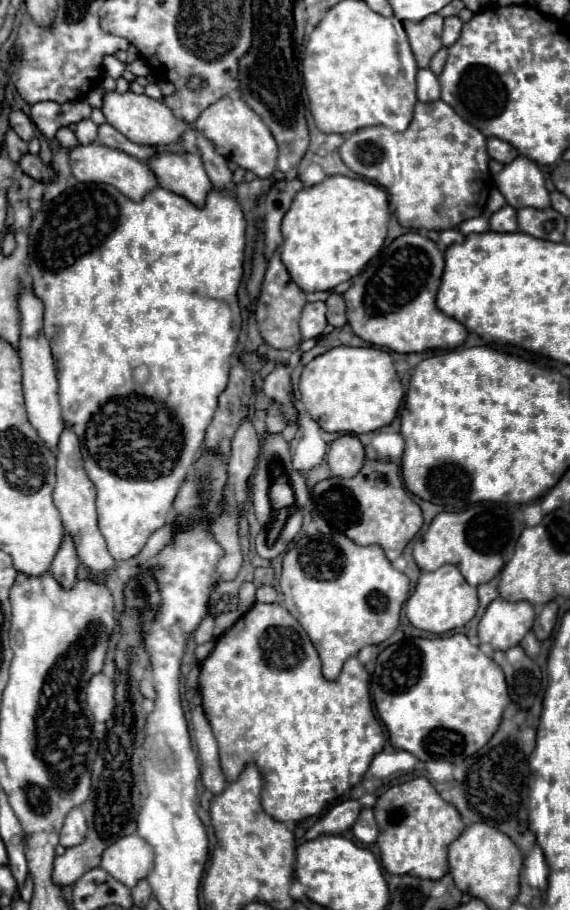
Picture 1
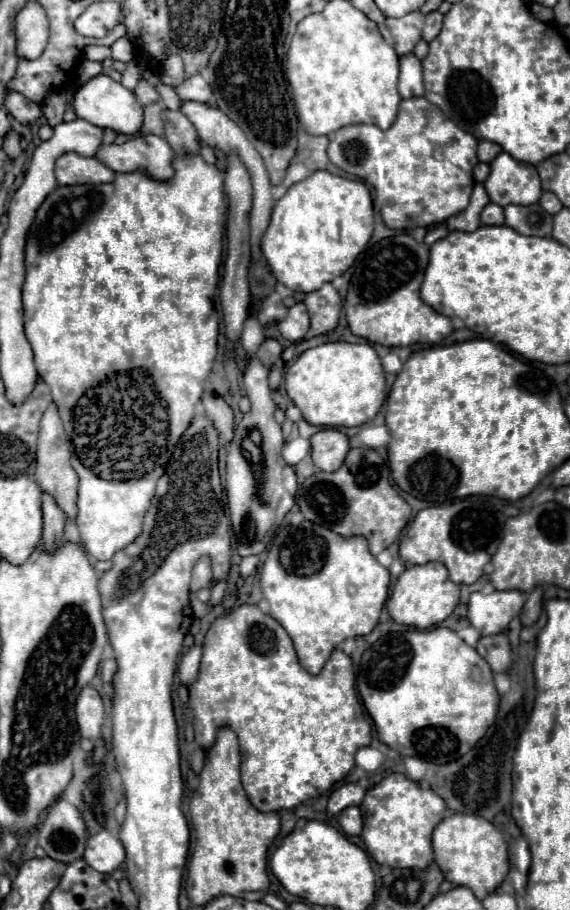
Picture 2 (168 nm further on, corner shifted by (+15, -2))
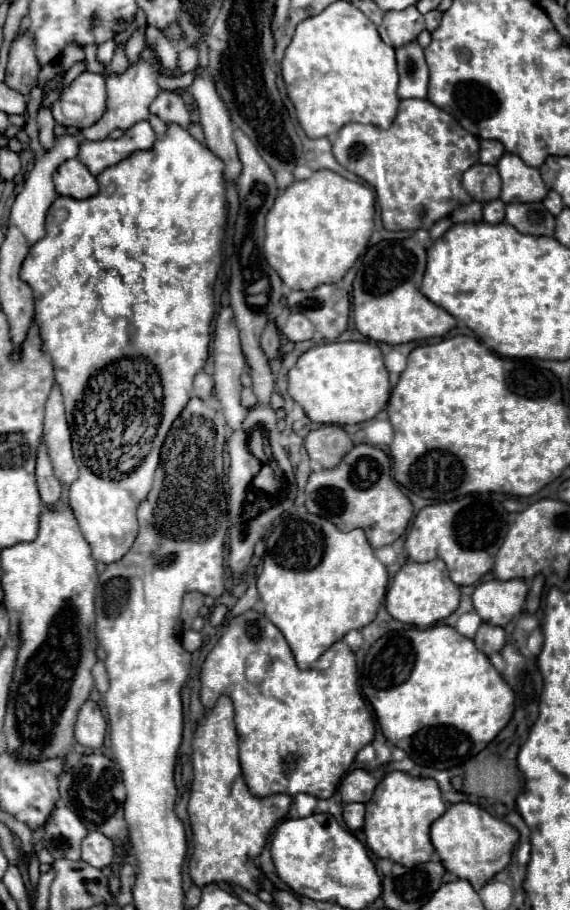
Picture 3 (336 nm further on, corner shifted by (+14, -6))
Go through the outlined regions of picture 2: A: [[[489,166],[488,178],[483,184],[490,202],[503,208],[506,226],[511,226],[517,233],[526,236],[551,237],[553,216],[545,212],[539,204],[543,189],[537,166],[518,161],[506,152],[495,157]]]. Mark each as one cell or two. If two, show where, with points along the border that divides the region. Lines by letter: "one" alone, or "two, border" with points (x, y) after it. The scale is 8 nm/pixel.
A: two, border (538, 203), (527, 205), (508, 204), (502, 207)

